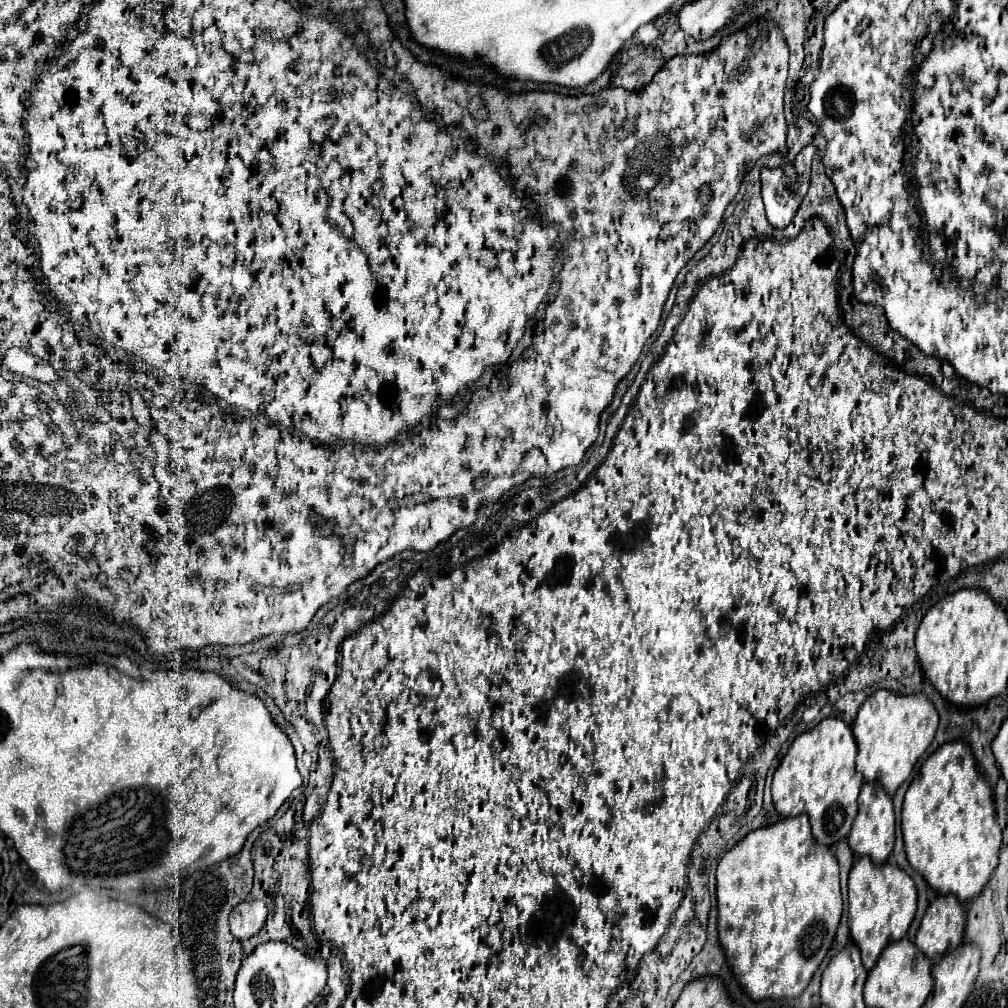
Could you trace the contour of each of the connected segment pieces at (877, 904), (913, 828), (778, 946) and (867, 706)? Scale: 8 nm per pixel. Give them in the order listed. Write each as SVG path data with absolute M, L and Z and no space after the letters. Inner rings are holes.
M869 857L855 861L849 873L849 929L851 939L861 949L861 959L867 971L871 971L885 945L905 937L915 909L917 889L905 871L889 863L875 865Z
M953 741L937 749L921 767L921 773L911 781L903 813L901 813L901 829L905 841L905 853L911 867L925 877L925 881L941 895L955 895L959 901L969 901L977 897L987 885L999 863L999 847L1001 847L1001 827L995 821L995 805L991 799L991 787L977 773L975 757L967 743Z
M807 813L751 831L717 865L717 931L729 969L753 1001L799 997L825 959L843 911L839 865L833 853L815 845Z
M875 691L859 709L851 729L857 743L857 771L865 781L877 781L893 795L899 785L913 773L915 763L931 745L937 731L937 711L923 695L893 695L891 691Z

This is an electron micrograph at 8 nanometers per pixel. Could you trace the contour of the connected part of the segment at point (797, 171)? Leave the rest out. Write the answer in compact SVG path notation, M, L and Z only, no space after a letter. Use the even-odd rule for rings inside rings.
M811 143L807 147L803 147L799 151L799 155L795 157L795 161L791 165L785 165L785 167L779 167L779 169L763 169L761 171L761 193L763 193L763 203L765 203L765 213L767 213L767 219L771 225L783 229L787 227L791 221L793 221L793 215L799 207L799 203L803 201L805 197L805 189L809 187L809 179L811 179L811 161L817 153L817 147Z

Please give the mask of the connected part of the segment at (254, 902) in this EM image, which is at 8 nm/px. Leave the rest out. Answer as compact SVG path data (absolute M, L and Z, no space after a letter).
M247 899L231 911L231 917L229 917L231 933L239 941L245 941L261 931L261 927L265 925L265 919L267 919L265 903L259 899Z

